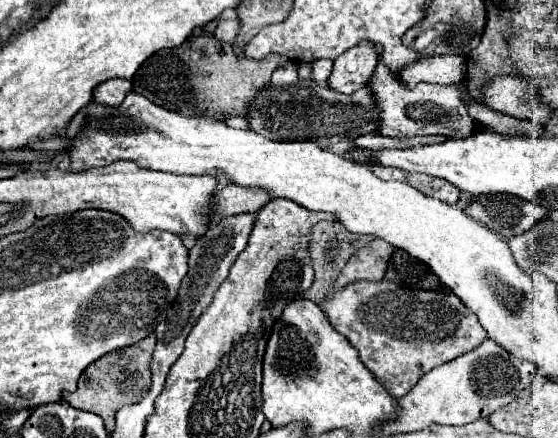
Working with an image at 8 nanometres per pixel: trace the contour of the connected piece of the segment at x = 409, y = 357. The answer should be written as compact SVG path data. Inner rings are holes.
M388 280L354 282L342 290L334 290L334 294L326 298L322 306L334 330L348 338L348 342L358 350L362 364L378 378L378 382L386 388L386 392L392 398L402 398L430 368L440 366L446 360L454 360L456 356L462 356L468 350L474 350L488 338L478 318L454 294L432 290L408 290Z

